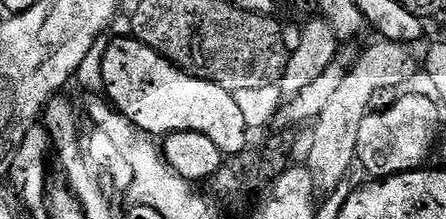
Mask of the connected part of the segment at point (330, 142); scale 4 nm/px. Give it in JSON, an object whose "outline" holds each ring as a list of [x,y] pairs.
{"outline":[[[381,38],[377,39],[376,42],[377,44],[370,45],[361,54],[360,61],[356,64],[356,69],[353,72],[351,69],[345,75],[342,90],[338,90],[334,102],[330,102],[330,106],[326,106],[326,110],[322,110],[322,114],[316,117],[314,121],[314,127],[311,129],[314,136],[314,146],[311,149],[306,167],[317,189],[331,190],[337,188],[349,175],[348,167],[357,163],[356,143],[358,142],[358,126],[362,126],[362,122],[370,114],[370,109],[373,107],[373,105],[371,106],[372,99],[375,98],[376,92],[392,87],[396,80],[406,81],[408,75],[416,70],[416,62],[412,57],[408,56],[409,49],[407,47]]]}

